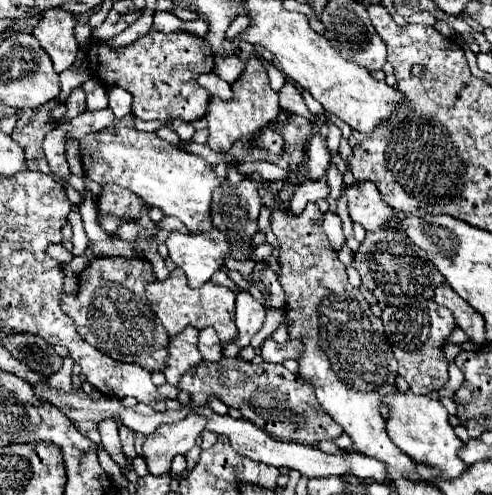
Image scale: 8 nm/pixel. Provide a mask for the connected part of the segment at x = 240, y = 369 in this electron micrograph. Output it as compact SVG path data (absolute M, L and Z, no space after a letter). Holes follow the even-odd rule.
M222 358L218 362L202 360L190 374L182 376L178 382L177 400L183 406L204 406L208 396L216 396L226 406L240 410L244 420L250 420L266 434L298 442L298 444L316 444L320 440L336 440L344 430L338 426L330 414L326 414L314 394L314 388L302 380L298 374L288 372L282 364L252 364L242 358ZM284 380L290 380L284 384Z

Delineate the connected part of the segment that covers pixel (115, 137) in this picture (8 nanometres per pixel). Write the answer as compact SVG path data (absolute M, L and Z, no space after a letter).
M134 114L114 120L96 134L86 134L80 140L80 160L84 174L100 186L118 184L140 196L144 204L160 208L166 216L180 218L188 230L210 230L212 190L226 182L226 168L216 174L218 166L168 144L156 132L138 132L134 128Z

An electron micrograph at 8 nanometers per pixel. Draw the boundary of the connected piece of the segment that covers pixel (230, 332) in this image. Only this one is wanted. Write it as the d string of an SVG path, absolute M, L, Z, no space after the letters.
M174 270L170 272L170 276L166 280L154 280L146 286L146 296L156 312L156 316L160 318L162 326L166 328L166 332L170 336L178 334L180 330L184 330L186 326L194 326L198 330L206 328L206 326L212 326L216 328L218 332L218 338L228 344L236 338L238 330L236 330L236 324L234 324L234 292L224 288L224 286L218 286L214 282L206 282L202 288L198 290L192 290L186 282L186 276L182 274L182 270Z

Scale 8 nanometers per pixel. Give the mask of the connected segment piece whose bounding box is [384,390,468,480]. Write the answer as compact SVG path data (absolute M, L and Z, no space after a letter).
M392 392L384 396L384 404L390 408L390 416L386 420L388 436L392 438L398 448L408 454L412 460L422 462L426 466L434 466L440 470L440 478L456 478L460 476L468 466L458 458L458 450L464 446L458 436L454 434L454 428L448 424L448 412L446 408L430 398L430 396L418 396L408 392Z

